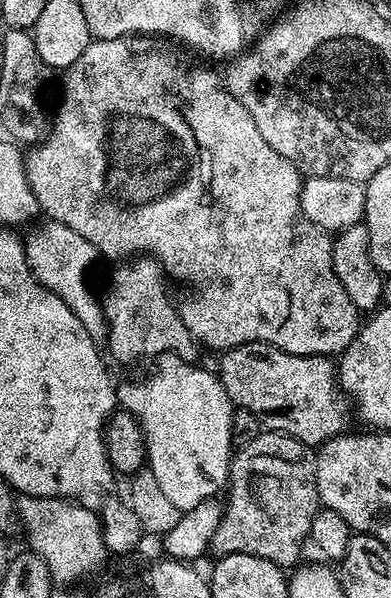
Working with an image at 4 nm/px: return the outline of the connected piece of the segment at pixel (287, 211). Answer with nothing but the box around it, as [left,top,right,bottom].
[25,35,361,356]

